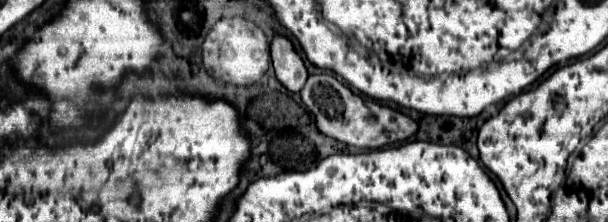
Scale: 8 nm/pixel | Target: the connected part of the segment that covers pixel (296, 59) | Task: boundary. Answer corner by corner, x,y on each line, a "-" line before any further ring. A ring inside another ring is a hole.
276,36
272,42
272,62
278,82
290,92
300,92
306,84
308,72
302,58
296,54
292,42
284,36

